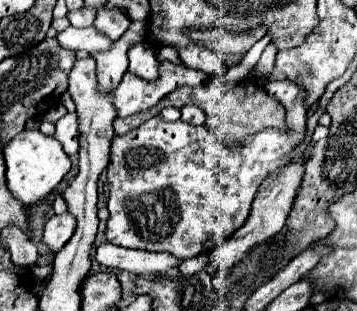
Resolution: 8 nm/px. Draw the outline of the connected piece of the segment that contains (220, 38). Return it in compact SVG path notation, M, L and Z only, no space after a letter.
M258 26L254 30L244 30L244 32L228 32L226 28L206 28L206 30L186 30L186 36L190 36L192 42L212 48L214 54L222 62L240 62L244 54L266 34L264 26Z

